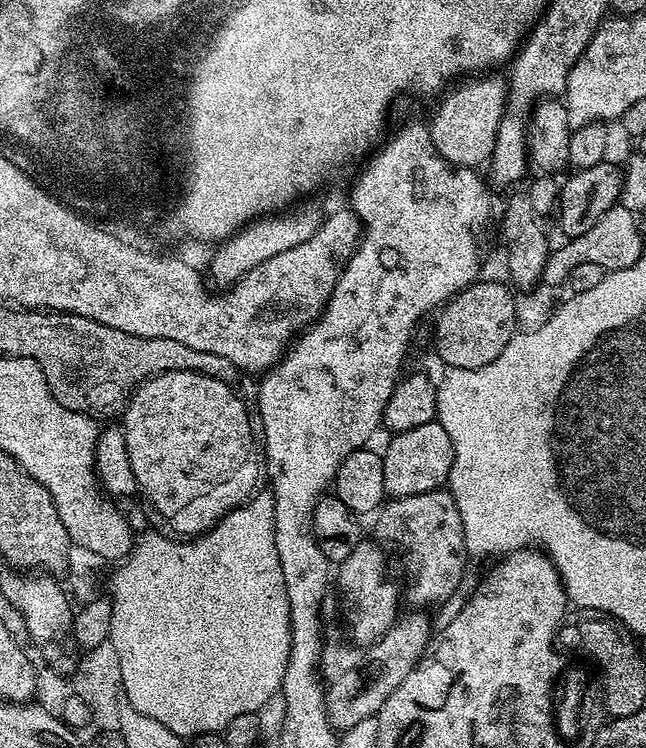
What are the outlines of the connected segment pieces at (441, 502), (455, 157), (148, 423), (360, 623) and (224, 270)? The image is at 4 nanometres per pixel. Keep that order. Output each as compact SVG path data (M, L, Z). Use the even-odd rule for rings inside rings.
M435 488L426 494L412 494L410 496L398 496L385 499L375 513L376 536L385 549L400 552L404 559L404 572L408 575L408 592L406 588L406 600L412 603L416 610L424 610L427 604L440 604L448 600L460 588L464 580L464 567L470 563L470 557L466 550L464 531L462 530L462 514L458 514L458 506L452 493L444 488Z
M496 74L474 76L462 84L453 85L442 97L429 132L440 157L459 168L475 169L491 159L498 122L503 116L507 85ZM460 84L460 85L459 85Z
M190 370L151 376L136 387L122 413L126 454L130 458L130 470L134 470L136 487L148 495L147 503L153 504L157 517L180 508L210 484L230 476L243 463L248 451L245 415L250 411L249 405L243 402L241 393L233 385Z
M361 542L350 550L350 558L346 558L338 566L334 580L340 583L344 593L340 596L340 608L344 611L344 624L353 636L355 643L367 646L373 640L382 638L386 630L390 630L398 619L396 611L402 604L402 592L396 589L396 584L388 580L388 568L384 565L385 549L379 543Z
M308 204L297 216L284 216L288 214L269 214L253 220L241 228L236 235L223 241L220 248L212 256L212 280L220 286L231 286L246 275L254 266L262 266L266 258L274 258L274 254L282 254L282 250L290 250L290 246L298 246L298 242L306 242L314 230L318 230L322 219L314 205Z

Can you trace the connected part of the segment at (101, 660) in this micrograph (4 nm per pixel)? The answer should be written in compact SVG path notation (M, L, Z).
M104 641L98 646L89 649L78 668L76 676L73 678L70 687L67 682L58 677L61 675L50 674L39 675L37 677L37 699L44 707L61 707L64 699L64 691L69 691L86 700L92 712L91 727L99 732L120 732L123 729L124 708L132 704L126 698L125 688L122 686L121 660L118 652L114 649L112 641Z

